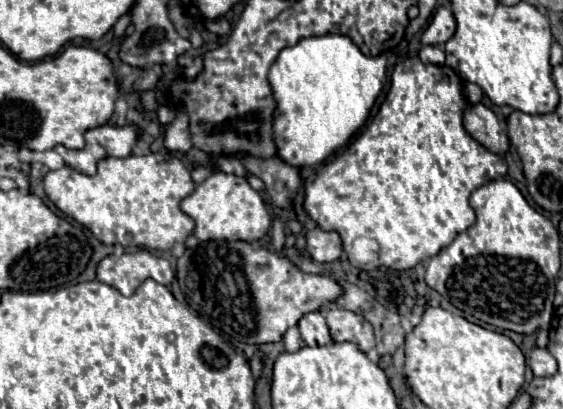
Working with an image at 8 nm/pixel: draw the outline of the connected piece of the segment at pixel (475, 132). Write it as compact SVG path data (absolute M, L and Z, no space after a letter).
M484 104L470 106L466 110L464 128L470 132L472 138L476 138L484 148L488 148L494 154L504 156L510 150L510 140L504 128L500 126L496 114Z

